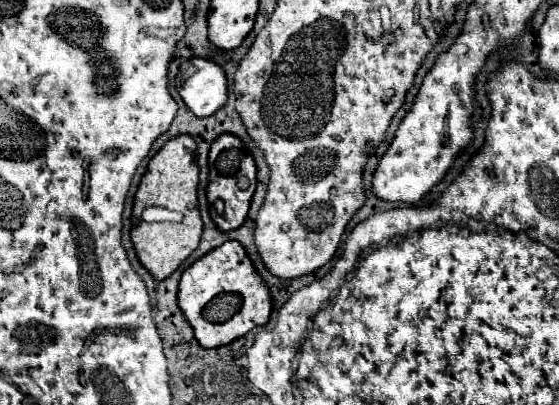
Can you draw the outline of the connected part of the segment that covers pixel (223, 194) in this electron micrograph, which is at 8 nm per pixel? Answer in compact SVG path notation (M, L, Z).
M222 134L210 146L208 170L210 170L210 174L208 174L206 198L208 198L208 204L210 204L212 212L214 212L212 220L214 220L214 224L218 224L218 228L222 228L222 232L230 232L230 230L238 228L246 220L246 214L248 214L248 208L250 208L250 198L252 198L254 190L256 190L256 166L254 166L254 160L246 152L240 138L232 136L232 134Z

